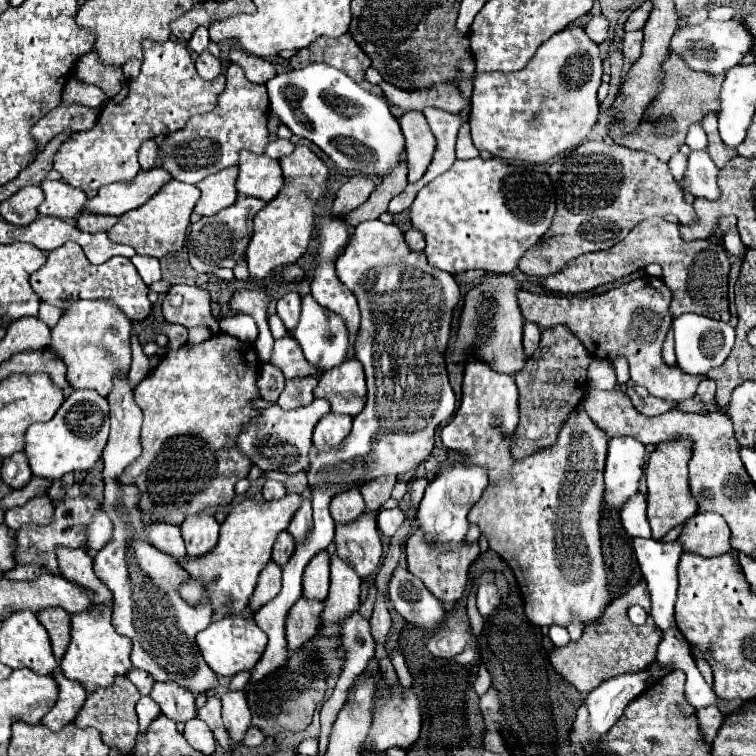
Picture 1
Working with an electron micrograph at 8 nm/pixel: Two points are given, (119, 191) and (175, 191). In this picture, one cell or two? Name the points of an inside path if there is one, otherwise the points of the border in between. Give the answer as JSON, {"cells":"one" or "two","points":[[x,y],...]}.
{"cells":"two","points":[[119,217],[130,210],[143,206],[148,200],[152,199],[152,196],[155,196],[160,191],[164,184],[173,179]]}

